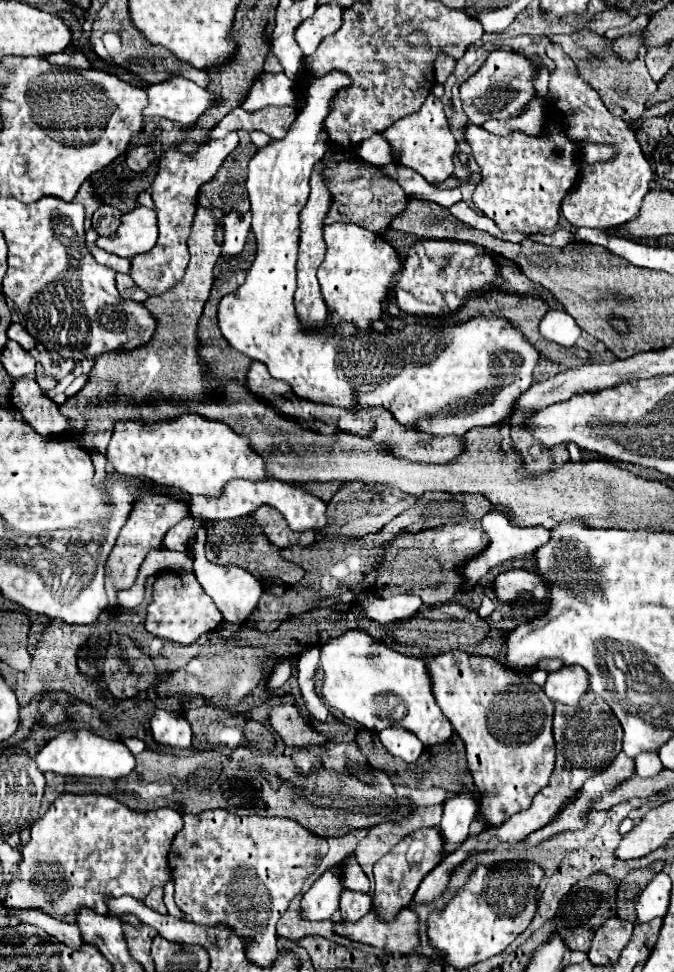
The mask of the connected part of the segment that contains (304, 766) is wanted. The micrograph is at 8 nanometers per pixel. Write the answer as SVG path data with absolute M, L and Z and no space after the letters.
M310 745L310 747L302 747L302 749L294 749L292 751L292 759L296 761L298 769L302 773L306 773L306 775L312 773L312 765L316 761L322 761L322 757L324 757L322 745Z

